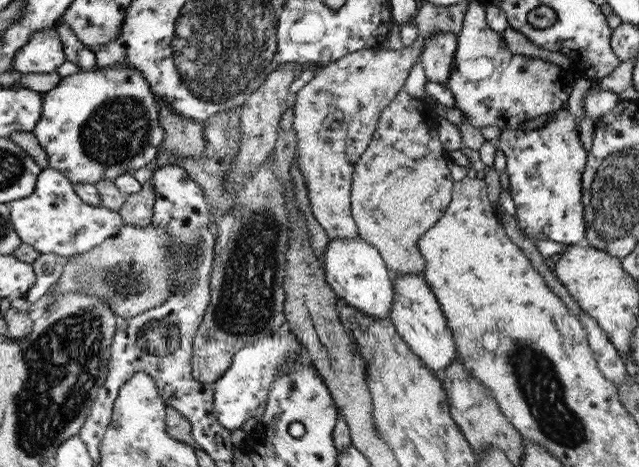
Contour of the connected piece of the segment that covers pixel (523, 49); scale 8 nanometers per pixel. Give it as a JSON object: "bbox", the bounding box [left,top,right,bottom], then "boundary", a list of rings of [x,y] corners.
{"bbox":[502,26,567,67],"boundary":[[[510,26],[502,33],[502,37],[510,52],[514,54],[541,59],[560,67],[567,65],[564,56],[560,52],[550,52],[549,50],[538,47],[527,36],[524,36],[524,34],[514,30]]]}

